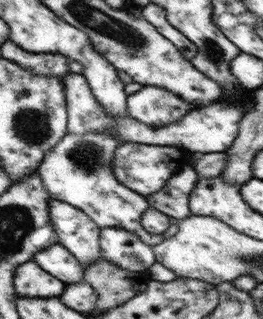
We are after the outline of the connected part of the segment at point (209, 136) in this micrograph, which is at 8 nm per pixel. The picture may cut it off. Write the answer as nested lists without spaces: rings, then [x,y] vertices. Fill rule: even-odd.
[[[216,102],[212,106],[206,106],[206,108],[200,108],[200,110],[192,110],[181,120],[172,124],[166,124],[166,126],[160,126],[160,128],[146,126],[143,122],[134,120],[132,116],[124,116],[122,120],[115,124],[115,134],[124,143],[176,146],[188,148],[192,152],[224,152],[226,148],[230,148],[230,144],[238,136],[238,124],[240,124],[242,116],[244,116],[242,104]]]

